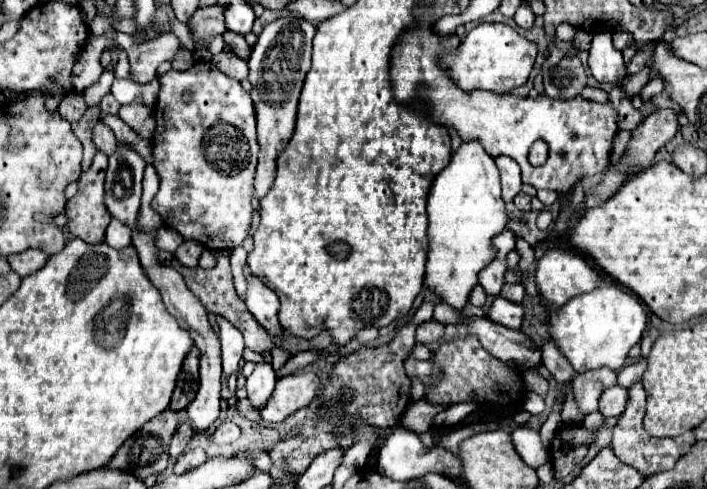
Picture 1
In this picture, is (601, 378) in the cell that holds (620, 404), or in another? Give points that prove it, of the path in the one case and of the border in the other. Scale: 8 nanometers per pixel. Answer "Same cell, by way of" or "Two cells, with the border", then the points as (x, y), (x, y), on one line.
Two cells, with the border (599, 412), (599, 400), (602, 396), (602, 393), (606, 389), (608, 389), (608, 387), (613, 387), (617, 384)

